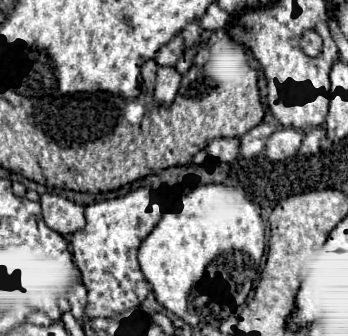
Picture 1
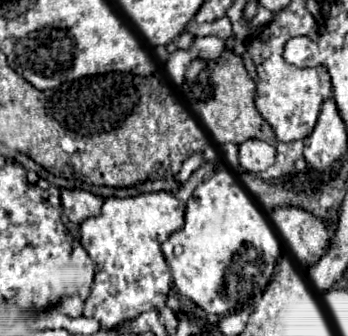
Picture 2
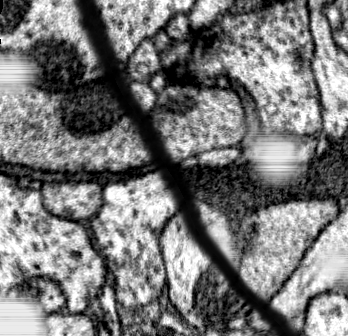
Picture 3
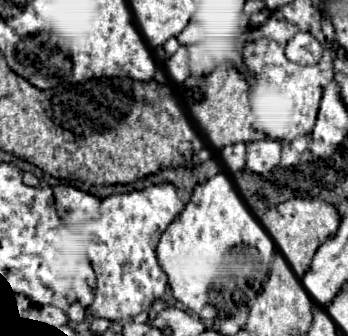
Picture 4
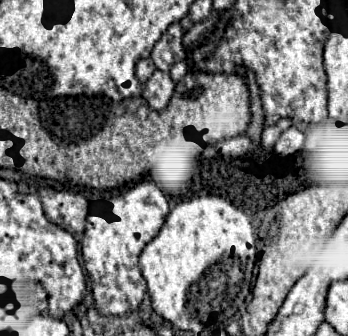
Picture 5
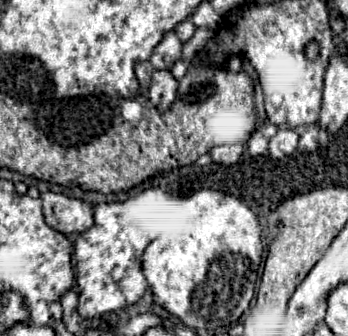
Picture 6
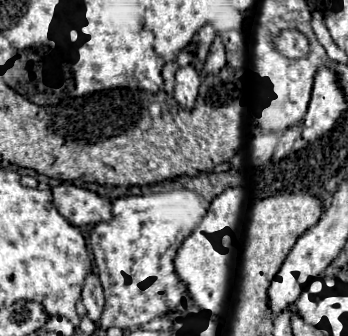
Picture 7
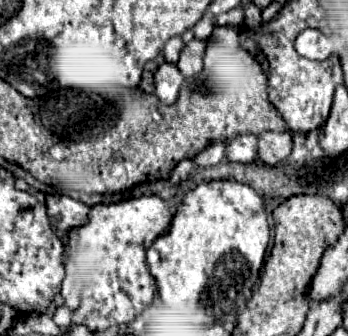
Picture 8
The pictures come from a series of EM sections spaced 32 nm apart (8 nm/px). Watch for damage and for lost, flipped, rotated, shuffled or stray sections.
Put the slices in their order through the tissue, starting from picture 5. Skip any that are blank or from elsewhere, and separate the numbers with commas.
5, 3, 6, 1, 7, 4, 8, 2

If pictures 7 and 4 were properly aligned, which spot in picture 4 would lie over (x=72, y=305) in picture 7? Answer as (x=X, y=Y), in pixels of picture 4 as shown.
(x=63, y=294)

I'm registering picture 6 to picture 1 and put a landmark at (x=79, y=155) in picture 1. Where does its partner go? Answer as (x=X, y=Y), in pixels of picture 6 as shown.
(x=84, y=155)

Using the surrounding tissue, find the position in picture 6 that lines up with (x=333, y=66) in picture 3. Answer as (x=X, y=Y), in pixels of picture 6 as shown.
(x=344, y=60)

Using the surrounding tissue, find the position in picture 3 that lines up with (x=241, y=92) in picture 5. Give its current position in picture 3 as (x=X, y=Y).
(x=232, y=107)

